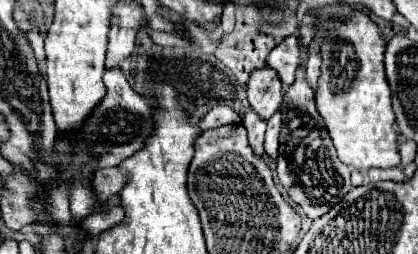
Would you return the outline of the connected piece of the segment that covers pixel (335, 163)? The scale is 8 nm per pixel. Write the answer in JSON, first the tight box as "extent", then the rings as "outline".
{"extent":[278,65,352,219],"outline":[[[304,65],[296,73],[296,81],[286,87],[282,101],[282,133],[280,133],[280,155],[278,155],[278,179],[288,189],[290,199],[310,219],[318,219],[338,205],[344,195],[352,189],[350,167],[346,167],[332,145],[328,129],[316,111],[314,91],[306,83]]]}

